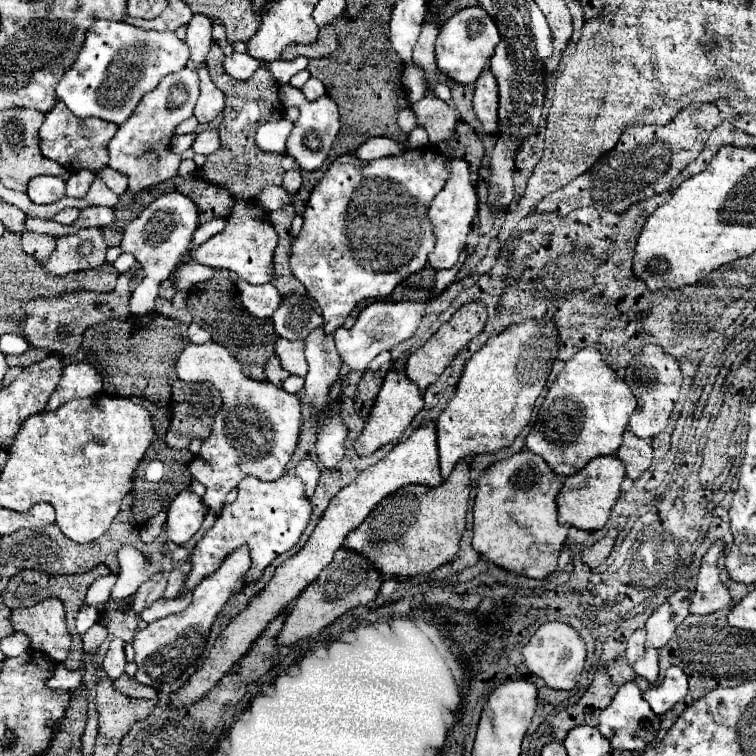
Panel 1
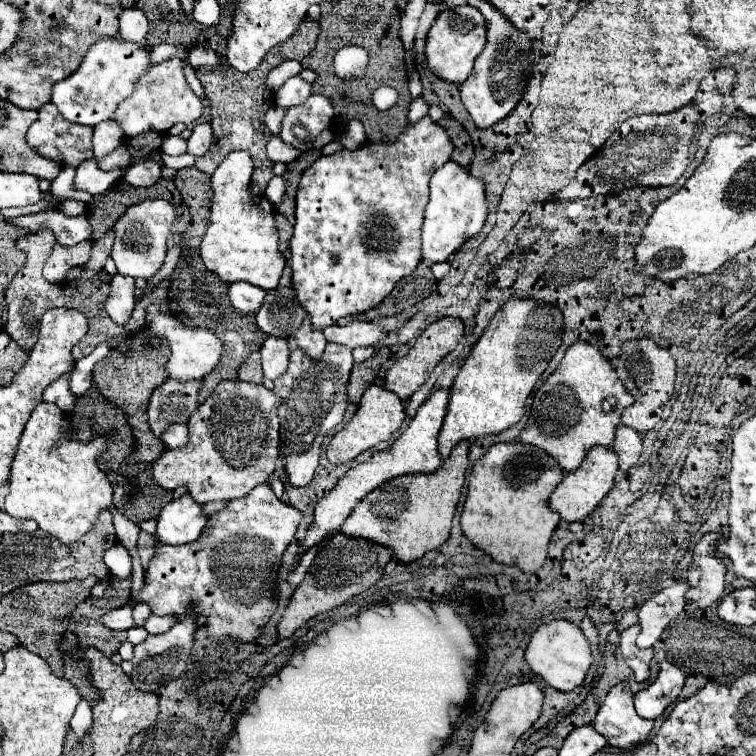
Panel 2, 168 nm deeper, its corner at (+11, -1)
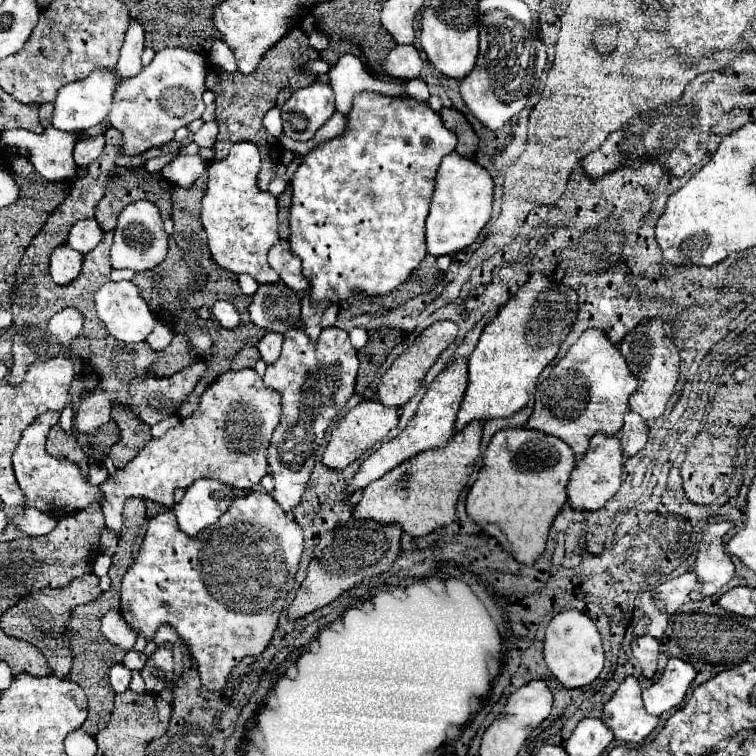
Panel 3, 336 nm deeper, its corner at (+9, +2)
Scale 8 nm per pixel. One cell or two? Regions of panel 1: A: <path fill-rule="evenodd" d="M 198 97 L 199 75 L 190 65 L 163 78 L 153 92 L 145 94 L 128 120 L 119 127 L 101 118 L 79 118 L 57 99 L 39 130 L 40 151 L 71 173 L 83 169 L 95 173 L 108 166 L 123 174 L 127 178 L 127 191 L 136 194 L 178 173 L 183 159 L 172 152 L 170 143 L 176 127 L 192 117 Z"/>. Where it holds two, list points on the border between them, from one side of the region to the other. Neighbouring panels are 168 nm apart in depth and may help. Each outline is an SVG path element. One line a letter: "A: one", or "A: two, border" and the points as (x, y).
A: two, border (118, 127), (107, 143), (107, 165)

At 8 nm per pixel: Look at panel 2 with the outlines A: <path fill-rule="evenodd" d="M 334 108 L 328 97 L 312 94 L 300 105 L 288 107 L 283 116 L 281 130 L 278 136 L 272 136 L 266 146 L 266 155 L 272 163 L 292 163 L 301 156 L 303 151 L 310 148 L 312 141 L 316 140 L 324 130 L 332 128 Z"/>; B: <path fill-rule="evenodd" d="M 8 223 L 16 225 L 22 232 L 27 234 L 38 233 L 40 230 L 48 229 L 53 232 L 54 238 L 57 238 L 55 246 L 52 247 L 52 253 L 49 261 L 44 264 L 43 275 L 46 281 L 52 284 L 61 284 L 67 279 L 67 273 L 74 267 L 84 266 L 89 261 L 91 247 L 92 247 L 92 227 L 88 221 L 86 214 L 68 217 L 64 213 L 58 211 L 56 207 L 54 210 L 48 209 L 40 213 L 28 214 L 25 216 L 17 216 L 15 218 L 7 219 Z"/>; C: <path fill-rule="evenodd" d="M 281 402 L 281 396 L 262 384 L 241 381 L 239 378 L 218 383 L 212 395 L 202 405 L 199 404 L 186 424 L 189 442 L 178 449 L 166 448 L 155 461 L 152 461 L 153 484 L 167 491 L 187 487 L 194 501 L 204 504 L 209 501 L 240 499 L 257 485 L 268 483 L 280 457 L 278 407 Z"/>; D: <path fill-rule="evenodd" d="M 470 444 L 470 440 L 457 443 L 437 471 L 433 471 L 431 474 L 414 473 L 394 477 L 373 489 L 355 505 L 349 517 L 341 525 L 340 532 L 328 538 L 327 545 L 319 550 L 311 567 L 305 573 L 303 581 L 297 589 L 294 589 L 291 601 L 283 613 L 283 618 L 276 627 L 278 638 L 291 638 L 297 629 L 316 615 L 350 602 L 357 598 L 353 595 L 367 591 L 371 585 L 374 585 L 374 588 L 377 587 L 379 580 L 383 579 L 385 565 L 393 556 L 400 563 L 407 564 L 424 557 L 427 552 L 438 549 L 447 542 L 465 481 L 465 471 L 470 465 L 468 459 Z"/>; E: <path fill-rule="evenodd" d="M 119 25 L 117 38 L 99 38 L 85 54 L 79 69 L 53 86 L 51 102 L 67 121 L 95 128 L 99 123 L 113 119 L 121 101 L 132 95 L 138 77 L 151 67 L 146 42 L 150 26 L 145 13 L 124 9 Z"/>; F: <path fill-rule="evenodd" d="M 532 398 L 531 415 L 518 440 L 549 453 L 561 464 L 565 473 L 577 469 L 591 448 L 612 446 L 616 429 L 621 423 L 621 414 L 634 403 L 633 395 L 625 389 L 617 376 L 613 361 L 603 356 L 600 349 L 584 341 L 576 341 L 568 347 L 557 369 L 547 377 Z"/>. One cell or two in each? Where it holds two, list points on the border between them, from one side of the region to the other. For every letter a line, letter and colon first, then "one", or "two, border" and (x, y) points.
A: two, border (277, 136), (287, 144), (302, 151)
B: two, border (91, 241), (83, 240), (70, 246), (57, 242)
C: one
D: two, border (339, 532), (350, 536), (369, 538), (374, 542), (388, 546), (394, 555)
E: two, border (118, 36), (127, 41), (146, 46)
F: one

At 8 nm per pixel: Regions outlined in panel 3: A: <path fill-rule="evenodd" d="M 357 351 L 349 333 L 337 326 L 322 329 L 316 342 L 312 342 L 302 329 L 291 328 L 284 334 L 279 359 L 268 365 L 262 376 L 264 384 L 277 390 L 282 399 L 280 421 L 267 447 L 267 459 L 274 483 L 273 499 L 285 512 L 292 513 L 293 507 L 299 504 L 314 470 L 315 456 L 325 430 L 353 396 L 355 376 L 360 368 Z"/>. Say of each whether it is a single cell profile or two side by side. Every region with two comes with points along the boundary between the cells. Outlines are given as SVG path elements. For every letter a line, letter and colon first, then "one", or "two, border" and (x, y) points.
A: one

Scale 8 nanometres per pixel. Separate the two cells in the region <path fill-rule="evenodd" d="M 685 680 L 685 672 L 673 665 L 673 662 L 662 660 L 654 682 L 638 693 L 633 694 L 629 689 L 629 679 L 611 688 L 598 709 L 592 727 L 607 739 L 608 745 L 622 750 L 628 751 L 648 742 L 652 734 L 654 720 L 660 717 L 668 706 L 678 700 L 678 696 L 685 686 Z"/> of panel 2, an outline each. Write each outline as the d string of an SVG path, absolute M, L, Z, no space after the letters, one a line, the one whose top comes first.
M662 660L653 683L634 694L634 707L642 719L655 720L678 700L686 675L673 662Z
M624 680L611 688L592 723L608 745L627 751L648 742L654 726L654 720L639 717L629 683Z

